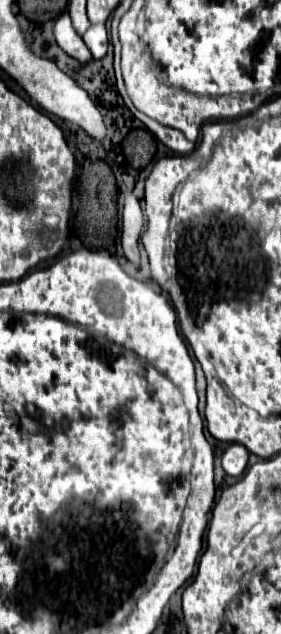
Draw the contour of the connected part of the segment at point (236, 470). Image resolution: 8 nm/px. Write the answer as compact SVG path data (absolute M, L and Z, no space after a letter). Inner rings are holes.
M232 443L224 451L224 455L222 455L222 467L224 467L224 471L228 475L232 475L232 477L238 477L238 475L244 473L246 465L248 465L248 449L244 449L242 445Z

